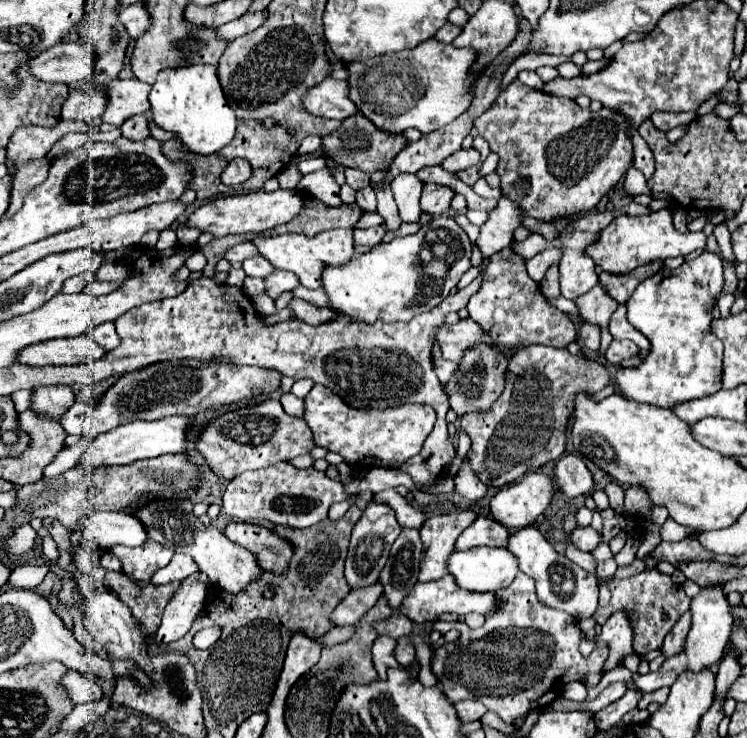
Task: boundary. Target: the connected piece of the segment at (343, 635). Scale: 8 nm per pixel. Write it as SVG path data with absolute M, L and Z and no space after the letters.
M346 625L346 627L334 627L334 631L330 631L328 635L320 637L318 641L320 641L324 647L330 647L330 645L344 643L344 641L352 639L352 635L354 635L354 625Z

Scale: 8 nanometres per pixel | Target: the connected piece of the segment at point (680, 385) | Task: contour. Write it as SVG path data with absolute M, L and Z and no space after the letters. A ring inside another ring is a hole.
M704 251L674 271L660 269L640 283L626 303L628 321L650 339L652 351L636 369L628 367L616 373L620 393L670 409L680 401L700 399L722 389L722 343L710 331L710 311L722 285L722 259L712 251Z

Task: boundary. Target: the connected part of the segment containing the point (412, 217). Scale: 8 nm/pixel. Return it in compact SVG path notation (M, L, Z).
M400 173L392 179L390 189L394 193L398 211L402 221L406 223L414 223L420 217L420 195L422 195L422 181L412 175L412 173Z

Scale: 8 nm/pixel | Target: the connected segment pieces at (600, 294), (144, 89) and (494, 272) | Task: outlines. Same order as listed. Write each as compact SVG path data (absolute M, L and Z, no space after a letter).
M596 285L592 291L588 291L588 295L584 295L584 299L576 299L576 305L580 307L582 321L590 321L590 323L600 325L601 345L598 353L604 355L613 339L608 330L608 324L618 303L614 299L610 299L606 295L606 291Z
M116 79L112 87L108 87L110 95L110 105L104 111L104 121L120 127L126 119L140 115L140 113L150 113L150 85L138 79Z
M506 247L490 257L488 267L482 273L480 289L470 297L466 309L480 325L482 333L492 341L488 345L482 343L470 351L464 351L458 369L444 387L450 399L450 409L458 417L486 411L500 397L500 391L504 391L506 385L508 361L512 357L510 351L520 351L536 343L566 348L570 341L576 341L576 323L566 313L550 305L550 301L542 295L540 285L528 277L526 261L512 247Z

